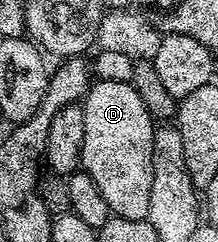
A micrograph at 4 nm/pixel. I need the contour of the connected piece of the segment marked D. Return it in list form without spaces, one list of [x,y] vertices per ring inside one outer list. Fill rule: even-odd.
[[[94,81],[83,99],[85,123],[80,169],[95,180],[103,200],[118,218],[148,219],[153,179],[155,119],[128,82]]]

